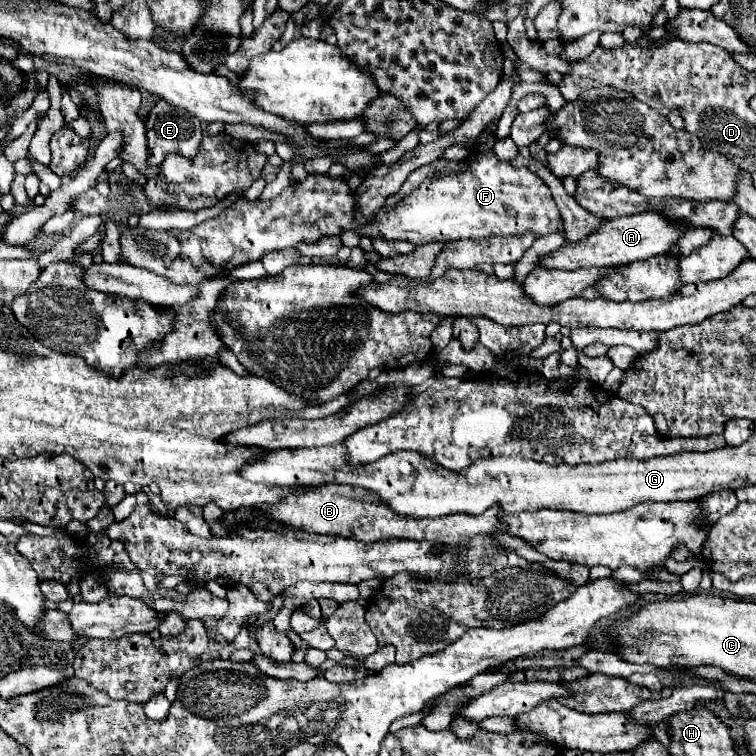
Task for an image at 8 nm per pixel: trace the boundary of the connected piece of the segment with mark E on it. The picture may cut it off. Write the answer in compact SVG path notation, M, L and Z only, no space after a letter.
M158 101L146 121L148 131L148 163L160 165L166 155L180 153L194 157L204 137L200 119L172 107L168 101Z

